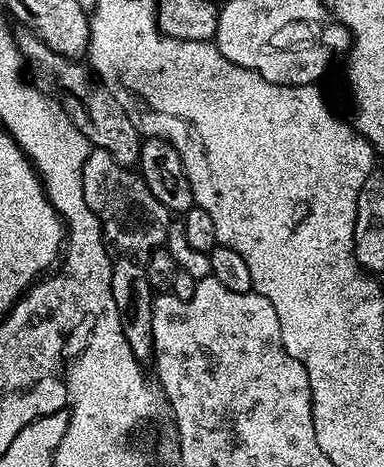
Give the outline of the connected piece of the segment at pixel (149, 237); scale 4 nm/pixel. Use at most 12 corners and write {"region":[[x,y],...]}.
{"region":[[90,148],[83,199],[116,258],[132,348],[149,351],[147,259],[171,214],[140,172]]}

